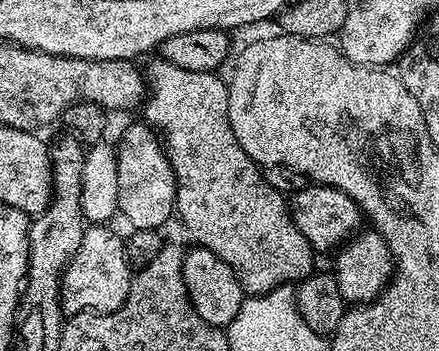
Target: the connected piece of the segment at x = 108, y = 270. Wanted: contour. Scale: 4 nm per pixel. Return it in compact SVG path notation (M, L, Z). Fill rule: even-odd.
M92 225L85 230L82 245L66 265L64 276L60 279L60 309L65 316L77 315L83 311L103 313L117 311L124 304L132 284L133 268L125 255L125 240L115 235L108 225Z

